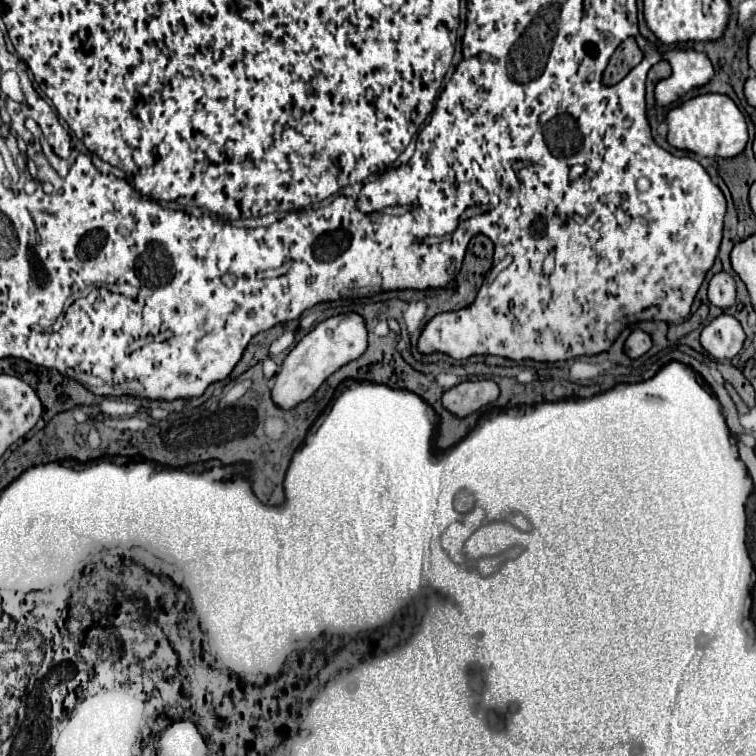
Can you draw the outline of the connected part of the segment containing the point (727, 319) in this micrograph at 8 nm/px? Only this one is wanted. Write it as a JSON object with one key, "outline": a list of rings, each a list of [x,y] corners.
{"outline":[[[720,314],[714,318],[700,336],[700,344],[718,360],[736,356],[744,346],[744,330],[740,322],[730,314]]]}

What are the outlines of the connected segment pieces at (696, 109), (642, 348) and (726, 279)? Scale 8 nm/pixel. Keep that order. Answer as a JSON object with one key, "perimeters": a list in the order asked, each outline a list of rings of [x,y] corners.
{"perimeters":[[[[704,94],[696,96],[678,108],[672,108],[666,116],[668,124],[668,142],[674,148],[690,150],[698,156],[718,156],[718,158],[734,158],[748,144],[748,126],[738,110],[738,106],[722,94]]],[[[636,330],[636,332],[632,332],[630,338],[626,340],[624,350],[626,350],[626,354],[628,354],[630,358],[638,358],[638,356],[642,356],[650,346],[652,346],[652,338],[650,338],[646,332]]],[[[714,274],[708,286],[708,300],[718,308],[730,308],[736,302],[736,284],[730,274]]]]}

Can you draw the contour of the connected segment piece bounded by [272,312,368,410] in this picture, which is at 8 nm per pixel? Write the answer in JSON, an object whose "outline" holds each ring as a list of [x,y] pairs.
{"outline":[[[356,312],[338,314],[338,316],[332,316],[332,318],[316,324],[316,328],[312,328],[290,350],[290,354],[282,362],[278,374],[272,378],[274,380],[272,382],[274,384],[272,386],[272,400],[284,410],[294,408],[298,402],[310,398],[330,374],[334,374],[344,364],[356,360],[358,356],[362,356],[366,352],[366,346],[368,346],[366,322]]]}

